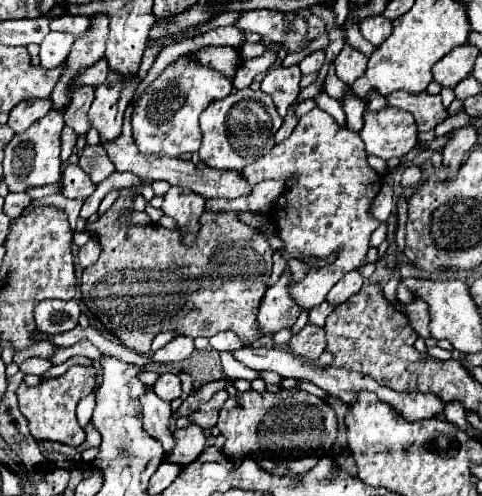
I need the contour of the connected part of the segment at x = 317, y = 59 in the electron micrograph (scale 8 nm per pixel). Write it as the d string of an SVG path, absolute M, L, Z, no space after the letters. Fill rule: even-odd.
M317 50L317 52L309 54L309 56L299 64L301 74L309 74L309 72L319 70L319 68L323 66L323 60L325 60L325 52L323 52L323 50Z

